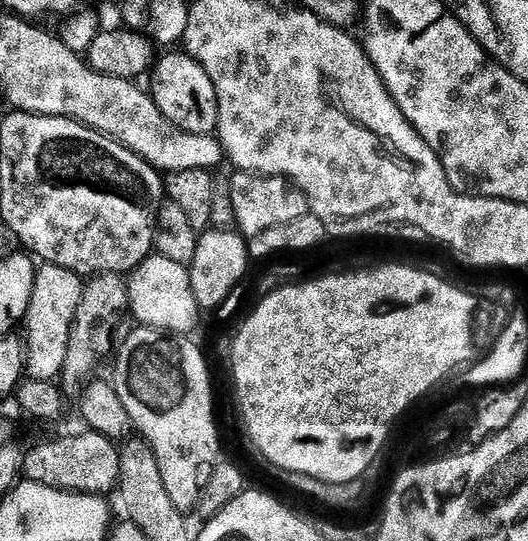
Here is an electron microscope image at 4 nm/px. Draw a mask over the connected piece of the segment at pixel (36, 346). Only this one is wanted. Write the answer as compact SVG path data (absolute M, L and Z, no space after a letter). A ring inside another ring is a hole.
M44 264L37 269L30 308L22 323L23 329L28 329L28 338L26 337L28 378L50 382L63 375L66 352L70 344L70 332L85 285L85 279L70 268Z

